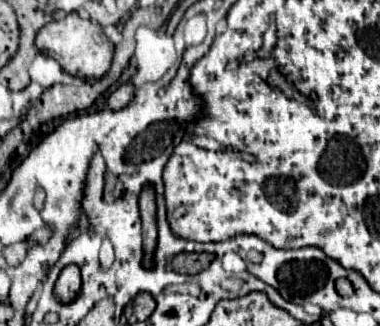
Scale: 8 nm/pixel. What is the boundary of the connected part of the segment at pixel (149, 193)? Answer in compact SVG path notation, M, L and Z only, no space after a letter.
M146 185L140 193L140 209L142 209L142 231L144 231L144 265L148 267L152 263L152 253L156 245L156 199L154 199L154 189Z

